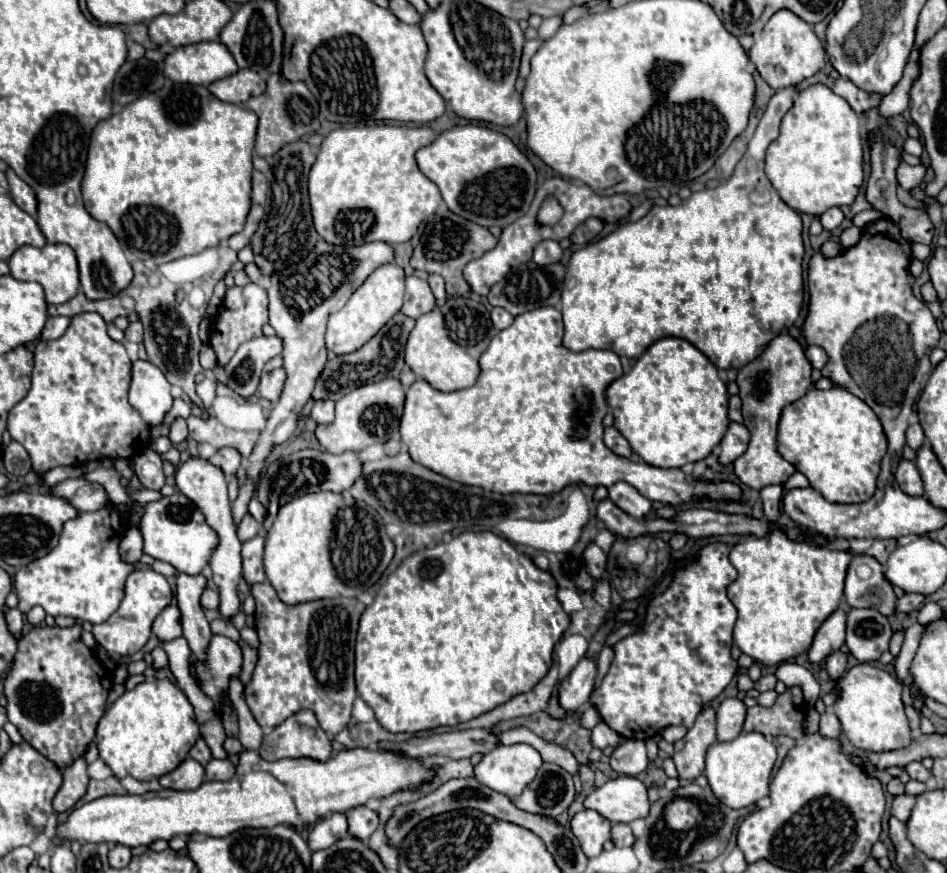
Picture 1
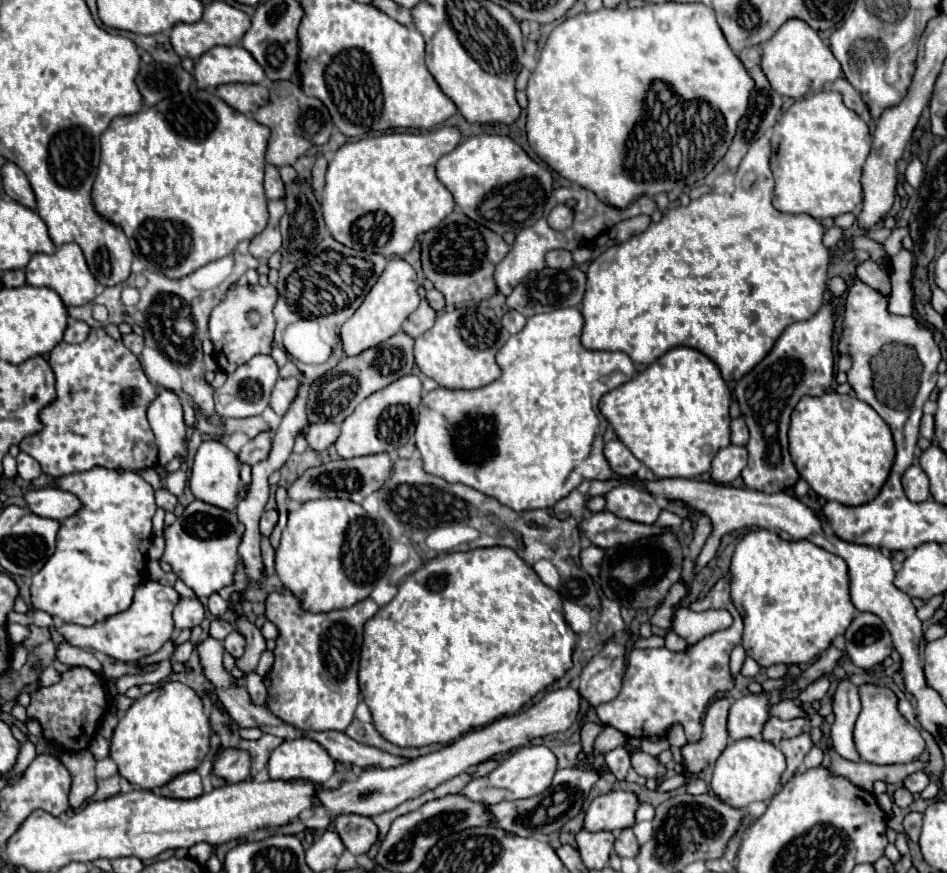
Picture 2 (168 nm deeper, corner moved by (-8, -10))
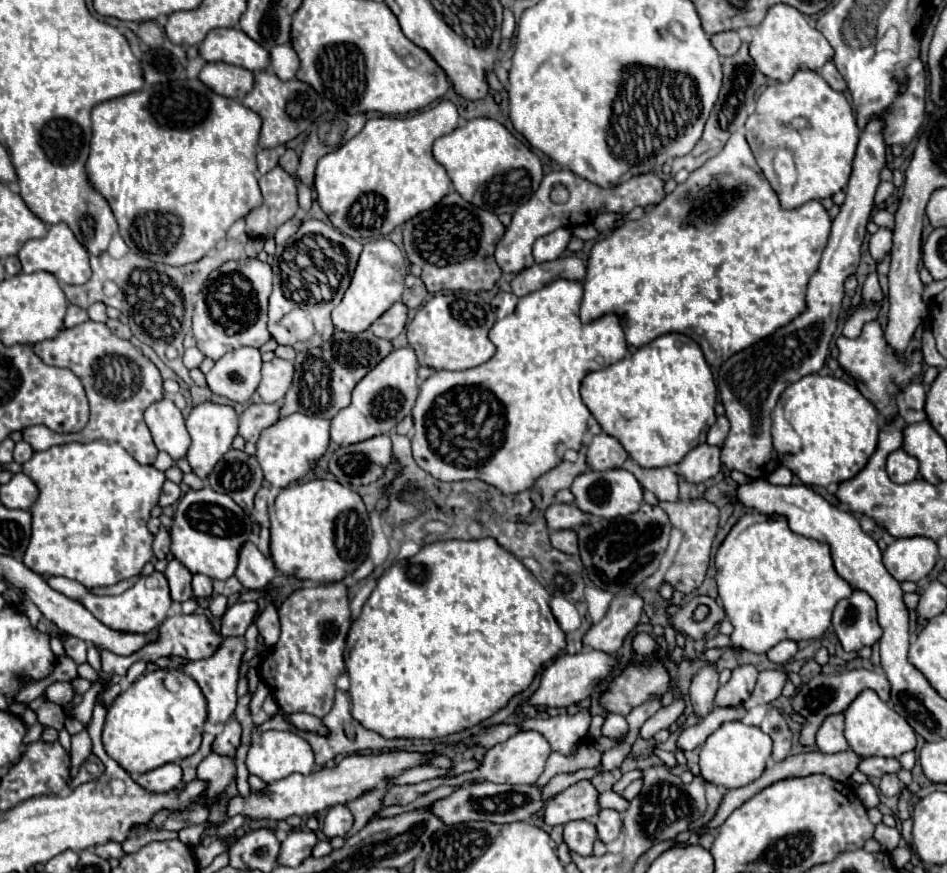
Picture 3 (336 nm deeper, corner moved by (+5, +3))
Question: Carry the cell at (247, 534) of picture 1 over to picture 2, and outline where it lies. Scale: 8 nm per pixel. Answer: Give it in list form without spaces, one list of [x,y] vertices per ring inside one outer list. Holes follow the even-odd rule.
[[[274,509],[264,511],[264,515],[262,515],[262,523],[260,523],[260,531],[262,531],[262,535],[270,535],[276,523],[278,523],[278,513],[276,513]]]

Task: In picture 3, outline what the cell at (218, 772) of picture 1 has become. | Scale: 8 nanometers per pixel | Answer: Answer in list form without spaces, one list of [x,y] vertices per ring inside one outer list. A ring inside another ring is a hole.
[[[229,720],[225,724],[225,730],[213,740],[213,752],[219,756],[233,758],[241,742],[241,726],[237,720]]]

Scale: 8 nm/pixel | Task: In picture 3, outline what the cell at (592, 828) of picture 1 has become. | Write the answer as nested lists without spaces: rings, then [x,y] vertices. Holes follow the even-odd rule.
[[[587,820],[567,822],[565,830],[563,830],[563,840],[571,852],[577,852],[581,856],[589,856],[593,852],[593,842],[597,840],[597,830]]]

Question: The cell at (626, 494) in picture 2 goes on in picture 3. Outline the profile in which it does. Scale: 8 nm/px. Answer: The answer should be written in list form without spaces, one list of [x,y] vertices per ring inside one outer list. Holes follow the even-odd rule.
[[[615,468],[615,470],[605,470],[605,472],[585,472],[579,478],[575,478],[575,482],[571,484],[571,492],[575,494],[575,504],[593,514],[593,516],[601,516],[601,518],[617,518],[617,516],[627,516],[633,514],[635,510],[639,510],[641,502],[643,502],[643,488],[637,482],[637,478],[623,470],[623,468]]]

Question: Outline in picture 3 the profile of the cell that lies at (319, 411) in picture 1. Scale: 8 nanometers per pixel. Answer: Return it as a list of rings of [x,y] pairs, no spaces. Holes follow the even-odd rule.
[[[291,414],[287,418],[281,418],[275,426],[263,430],[255,446],[257,446],[257,460],[269,484],[273,484],[275,488],[285,488],[291,482],[303,478],[305,472],[311,468],[311,464],[327,450],[329,420],[305,416],[305,414]]]

